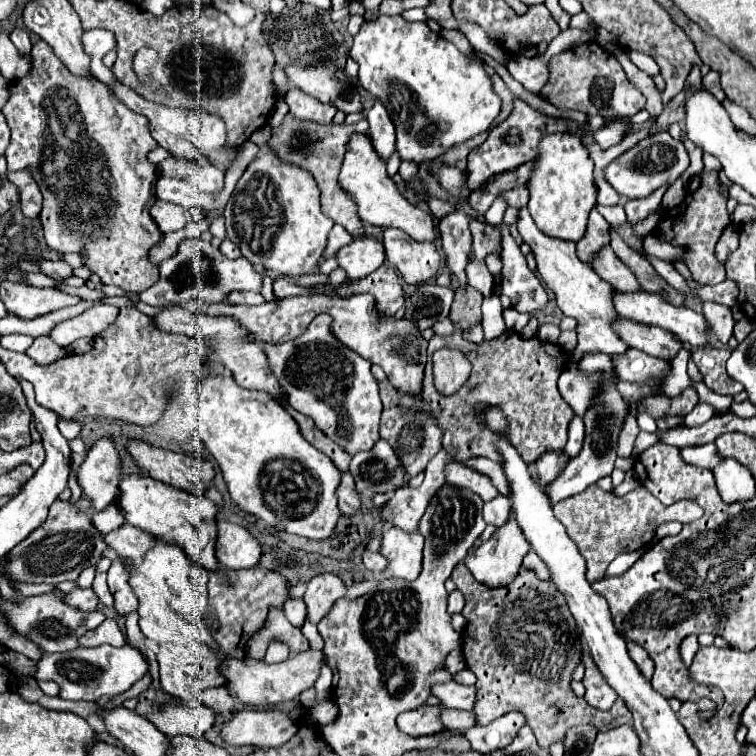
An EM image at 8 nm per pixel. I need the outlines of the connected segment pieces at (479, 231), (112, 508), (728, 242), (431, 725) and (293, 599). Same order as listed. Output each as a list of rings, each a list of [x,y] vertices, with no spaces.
[[[472,220],[470,222],[470,230],[472,230],[472,236],[474,236],[472,250],[474,250],[476,260],[484,260],[486,254],[500,250],[500,234],[490,224]]]
[[[114,500],[114,502],[110,502],[104,510],[94,512],[92,522],[94,522],[94,526],[96,526],[102,534],[108,534],[108,532],[120,528],[126,520],[124,520],[124,516],[122,516],[122,512],[120,512],[120,508],[116,506],[116,500]]]
[[[728,225],[728,228],[724,230],[718,246],[716,246],[716,254],[718,258],[722,258],[724,262],[728,259],[730,252],[734,252],[739,245],[739,233],[738,229],[734,225]]]
[[[422,704],[416,710],[408,710],[402,712],[398,716],[398,728],[406,734],[412,736],[422,736],[422,734],[438,734],[444,730],[444,724],[440,720],[442,714],[442,706],[428,706]]]
[[[290,594],[290,598],[288,598],[286,604],[284,604],[284,612],[286,612],[288,620],[290,620],[294,626],[302,626],[304,620],[306,620],[306,604],[304,604],[304,600],[298,598],[298,596],[292,596],[292,594]]]

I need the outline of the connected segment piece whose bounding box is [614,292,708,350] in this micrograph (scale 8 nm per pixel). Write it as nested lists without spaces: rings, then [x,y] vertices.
[[[616,292],[614,294],[614,306],[616,306],[616,310],[618,310],[618,314],[622,318],[630,318],[630,320],[634,320],[638,324],[664,328],[664,330],[672,332],[674,336],[678,336],[682,342],[688,342],[694,350],[698,350],[700,346],[708,344],[708,322],[706,322],[706,318],[700,312],[694,312],[692,308],[672,306],[660,294],[650,294],[650,292],[622,294],[622,292]]]

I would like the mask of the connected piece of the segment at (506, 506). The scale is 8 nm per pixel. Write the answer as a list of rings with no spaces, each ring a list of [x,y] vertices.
[[[496,496],[494,500],[490,500],[490,502],[484,504],[484,520],[486,520],[488,524],[502,526],[502,524],[506,522],[508,514],[510,514],[510,508],[512,508],[510,498],[506,498],[506,496]]]

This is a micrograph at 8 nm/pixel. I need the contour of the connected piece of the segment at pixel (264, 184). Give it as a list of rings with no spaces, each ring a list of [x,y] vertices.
[[[270,150],[262,152],[246,168],[224,208],[224,218],[226,238],[242,250],[250,264],[260,264],[292,278],[318,272],[328,232],[334,226],[320,210],[320,188],[314,176],[296,166],[282,166]]]

